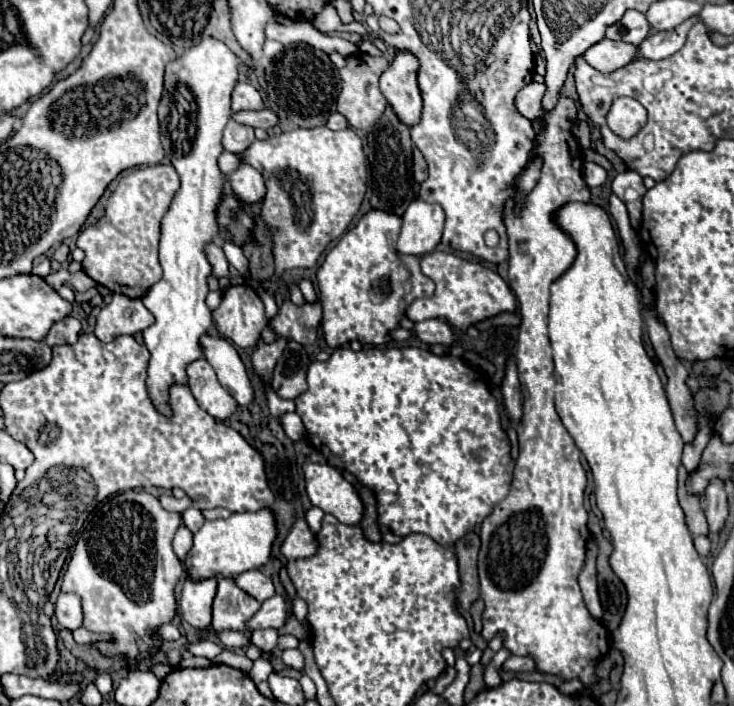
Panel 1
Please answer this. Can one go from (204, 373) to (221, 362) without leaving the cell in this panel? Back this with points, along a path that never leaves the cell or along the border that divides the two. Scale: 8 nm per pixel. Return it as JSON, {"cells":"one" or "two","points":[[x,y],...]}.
{"cells":"two","points":[[203,357],[212,365],[220,384],[232,395],[232,398],[236,400],[239,407]]}

